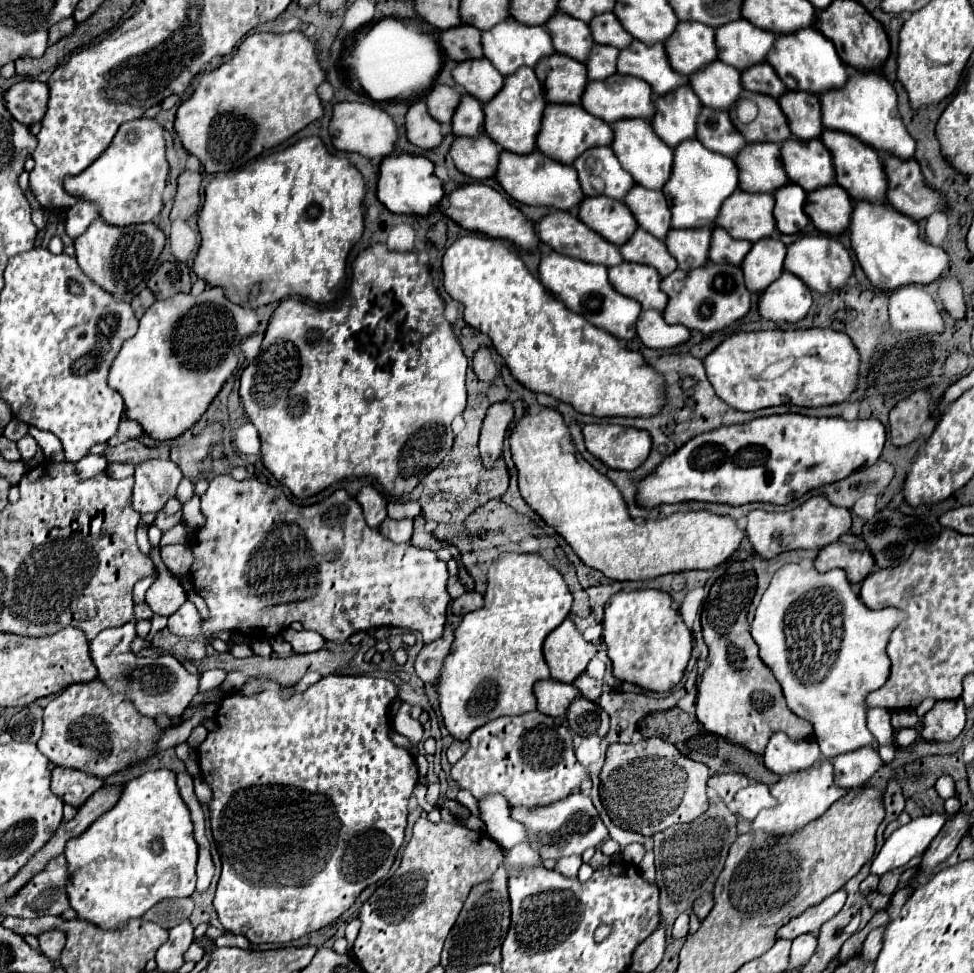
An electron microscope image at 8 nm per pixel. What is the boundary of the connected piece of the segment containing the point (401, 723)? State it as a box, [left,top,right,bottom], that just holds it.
[392,703,422,745]

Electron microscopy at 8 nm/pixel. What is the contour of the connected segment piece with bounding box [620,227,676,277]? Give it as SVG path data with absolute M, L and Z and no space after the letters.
M640 227L620 247L620 253L622 253L624 261L630 261L630 263L646 263L646 265L658 269L658 273L662 277L668 277L676 269L676 261L668 253L666 245L662 241L658 241L654 235L650 235L644 229L640 229Z

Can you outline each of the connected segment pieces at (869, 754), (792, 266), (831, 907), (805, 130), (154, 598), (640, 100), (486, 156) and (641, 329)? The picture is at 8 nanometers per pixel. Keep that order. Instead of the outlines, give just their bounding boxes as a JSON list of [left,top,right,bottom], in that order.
[[832,747,882,789],[784,235,854,293],[778,889,846,939],[778,91,824,141],[146,546,186,615],[582,75,656,125],[450,135,502,179],[636,311,690,349]]

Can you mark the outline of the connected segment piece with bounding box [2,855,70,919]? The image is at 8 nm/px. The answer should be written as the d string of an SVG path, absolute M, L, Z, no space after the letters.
M64 855L54 857L54 861L50 861L42 873L32 877L32 881L24 885L24 889L18 891L18 895L6 903L2 913L28 919L42 917L46 913L62 915L70 907L66 881L68 881L66 857Z

